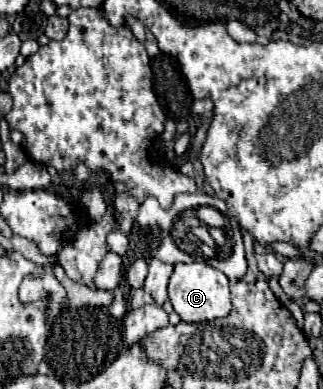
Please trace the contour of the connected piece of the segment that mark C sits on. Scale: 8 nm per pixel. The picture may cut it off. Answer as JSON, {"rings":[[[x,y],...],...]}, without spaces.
{"rings":[[[203,262],[175,264],[175,272],[169,278],[169,300],[183,322],[211,322],[227,316],[231,310],[227,276]]]}

